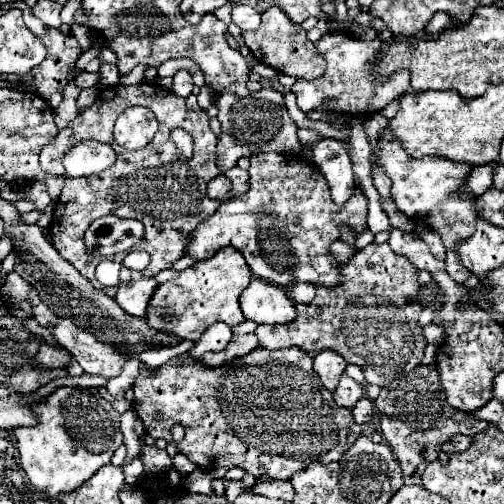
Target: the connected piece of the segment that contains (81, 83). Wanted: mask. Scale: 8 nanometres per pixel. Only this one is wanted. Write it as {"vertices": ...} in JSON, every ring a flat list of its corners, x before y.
{"vertices":[[87,71,79,73,79,75,77,75,77,79,75,79,75,85,77,85,79,89,95,87,95,85,97,85,97,73,87,73]]}

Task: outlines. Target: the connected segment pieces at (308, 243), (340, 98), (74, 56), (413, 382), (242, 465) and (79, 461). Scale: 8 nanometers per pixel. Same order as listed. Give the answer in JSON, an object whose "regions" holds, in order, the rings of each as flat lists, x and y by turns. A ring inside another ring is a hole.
{"regions":[[[269,151,269,153,253,153,249,159,251,159,251,167,249,167,249,191,247,191,245,195,229,197,227,201,223,201,223,203,219,205,219,209,217,209,211,217,207,217,203,223,197,225,195,235,191,237,191,243,189,243,189,247,187,247,187,255,195,257,195,259,207,259,207,257,215,255,215,251,219,251,219,249,223,249,223,247,227,247,227,245,233,245,235,249,241,251,241,255,245,257,249,269,251,269,253,275,257,275,259,279,277,283,277,285,281,285,281,287,291,287,293,283,311,283,311,285,315,285,315,287,317,287,317,285,323,285,323,287,327,287,327,289,337,287,339,281,341,281,341,265,339,265,337,259,333,259,329,247,331,247,331,243,335,243,337,239,343,237,343,235,341,235,341,227,343,227,343,225,349,225,351,231,355,231,355,237,359,237,359,235,367,229,367,197,365,197,365,193,363,193,359,187,355,187,355,191,353,191,353,195,349,197,349,201,347,201,343,207,337,207,337,205,333,203,333,199,331,199,331,191,329,191,327,179,323,179,323,175,319,173,319,169,317,169,313,163,311,163,311,165,307,163,307,167,305,167,305,161,301,161,301,169,299,169,299,159,289,161,289,155,287,155,287,161,285,161,285,167,287,167,287,169,283,171,283,155,279,155,279,153,275,153,275,151]],[[325,33,317,43,319,55,327,61,325,75,317,81,305,81,297,79,297,83,291,87,291,91,297,97,297,107,303,113,309,113,313,109,321,111,337,111,345,115,372,115,381,111,385,105,389,105,393,99,399,99,401,95,411,91,409,85,409,71,399,71,393,75,393,79,385,81,383,85,373,85,371,77,371,59,379,53,379,39,373,41,357,41,347,33]],[[53,29,53,43,47,41,47,59,33,67,28,75,6,75,13,83,29,83,37,95,49,99,55,91,63,91,69,79,77,73,77,59,81,57,81,47,73,35,65,35]],[[435,363,417,365,407,375,393,379,389,385,381,389,379,397,375,399,375,407,381,419,383,437,387,445,395,451,397,461,403,469,405,485,421,483,421,473,427,469,429,463,433,463,439,457,441,445,449,441,453,435,467,433,473,437,479,431,485,431,489,425,487,421,457,411,447,403]],[[257,347,223,367,205,367,199,359,189,355,173,357,165,365,157,367,155,373,141,369,133,383,133,409,153,439,163,437,165,441,171,441,173,425,183,425,185,437,177,443,177,449,197,467,205,471,213,471,217,467,239,467,245,473,251,473,257,481,289,481,295,473,315,461,339,461,361,435,361,427,355,423,351,411,333,401,333,393,319,383,319,377,313,371,313,359,299,347,277,351],[157,413,161,413,163,419,155,419]],[[57,387,41,403,33,405,37,423,33,427,15,427,19,463,25,469,33,489,49,499,75,491,99,467,111,461,113,451,123,443,119,413,105,401,95,387]]]}

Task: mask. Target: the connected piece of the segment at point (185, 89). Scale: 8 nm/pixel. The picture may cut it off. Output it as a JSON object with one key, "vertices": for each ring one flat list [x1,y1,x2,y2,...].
{"vertices":[[179,69,173,77,173,91,179,97,189,97,193,91,193,79,185,69]]}

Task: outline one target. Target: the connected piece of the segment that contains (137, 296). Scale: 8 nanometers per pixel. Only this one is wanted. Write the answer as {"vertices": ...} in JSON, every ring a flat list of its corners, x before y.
{"vertices":[[141,277,137,281,121,283,119,291,115,295,115,301,129,315,145,317,147,305,149,305,149,301,151,301,151,297,153,297,157,287,159,287,159,283,155,279,151,279,151,277]]}

